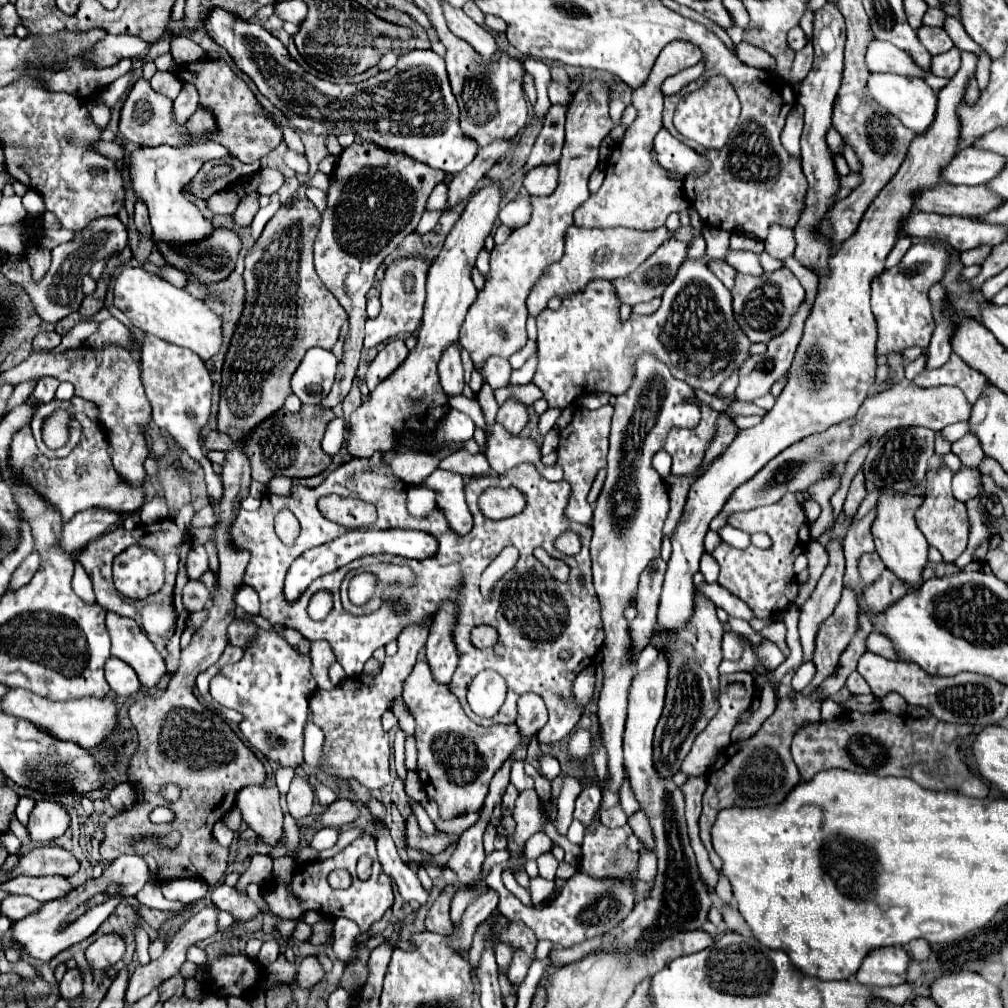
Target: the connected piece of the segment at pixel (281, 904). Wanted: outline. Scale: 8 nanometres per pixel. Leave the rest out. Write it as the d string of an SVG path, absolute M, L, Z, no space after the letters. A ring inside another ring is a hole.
M362 833L358 839L354 839L350 845L346 845L338 855L320 861L320 863L306 863L297 865L294 870L295 875L292 877L290 886L285 883L276 883L276 887L266 887L264 889L264 899L270 907L272 913L276 913L278 917L284 919L296 919L302 913L314 909L322 915L330 915L330 919L338 919L338 917L348 917L352 921L356 921L364 931L370 929L370 925L374 921L378 921L384 911L394 903L394 895L392 895L392 879L380 869L378 857L376 857L376 841L370 833ZM360 855L370 855L374 859L372 863L372 877L368 881L360 881L356 875L356 861ZM334 869L348 869L352 873L352 885L348 889L332 889L328 885L328 873Z

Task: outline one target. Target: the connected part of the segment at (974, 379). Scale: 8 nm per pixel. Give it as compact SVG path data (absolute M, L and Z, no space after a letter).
M956 353L948 359L948 363L940 369L928 371L924 369L914 383L918 387L934 387L934 385L956 385L964 391L964 395L968 397L968 401L976 401L978 395L982 393L986 379L982 377L980 371L974 371L972 367L968 367Z

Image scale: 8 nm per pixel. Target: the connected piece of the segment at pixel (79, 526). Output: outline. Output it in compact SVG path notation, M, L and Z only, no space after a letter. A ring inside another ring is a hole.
M88 509L72 517L60 533L60 551L64 553L74 553L80 547L84 547L90 539L100 537L112 523L118 521L120 515L104 509Z

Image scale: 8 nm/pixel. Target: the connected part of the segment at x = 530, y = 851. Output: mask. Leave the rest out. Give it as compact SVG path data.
M538 831L534 833L528 841L526 841L526 849L524 849L524 859L526 861L534 861L540 853L546 853L552 849L552 839L544 833L544 831Z

